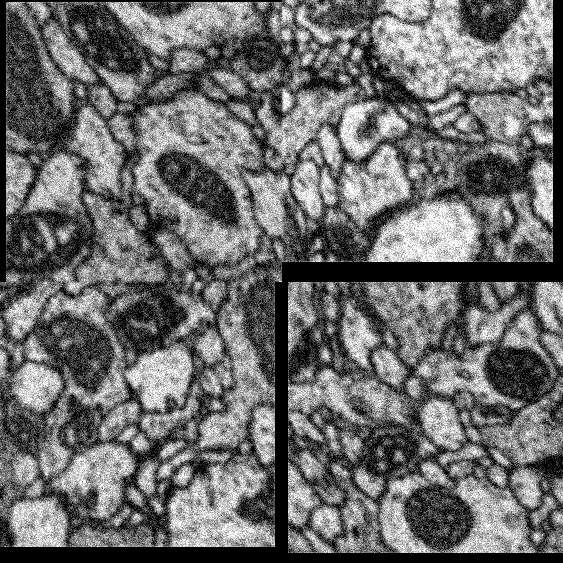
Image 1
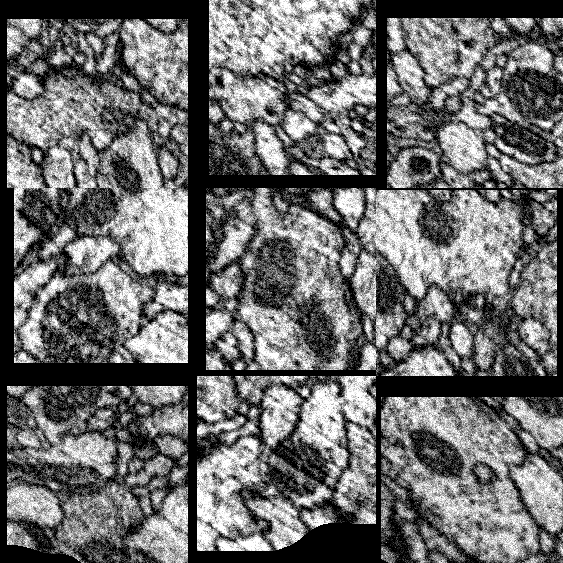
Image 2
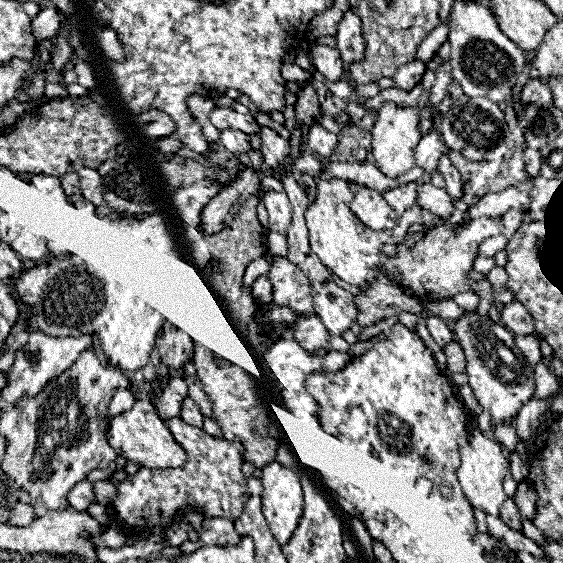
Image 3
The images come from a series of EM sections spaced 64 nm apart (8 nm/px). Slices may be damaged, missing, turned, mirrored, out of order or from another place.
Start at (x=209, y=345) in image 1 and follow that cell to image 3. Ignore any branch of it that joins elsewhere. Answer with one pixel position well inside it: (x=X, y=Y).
(x=168, y=403)

